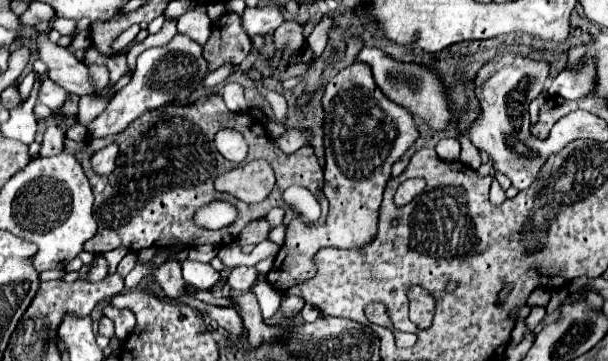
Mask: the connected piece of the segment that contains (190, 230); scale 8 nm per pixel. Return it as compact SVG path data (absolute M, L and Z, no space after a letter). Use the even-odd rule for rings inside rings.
M221 96L199 98L193 106L165 104L159 110L151 110L133 120L121 134L99 138L97 144L89 142L89 156L111 142L117 142L121 146L117 170L113 172L113 192L109 178L99 178L93 172L87 174L93 184L95 196L93 216L99 224L97 234L85 244L85 250L93 254L103 254L119 246L127 246L129 250L165 248L175 242L183 242L189 248L199 244L227 246L237 240L239 232L249 222L267 216L267 212L275 206L285 208L281 194L289 186L307 188L317 196L323 212L327 212L327 198L321 192L323 168L319 166L313 148L305 146L293 154L281 152L271 142L259 120L255 120L247 112L231 112ZM227 126L235 126L235 130L245 134L245 142L249 142L249 152L243 164L249 164L251 160L267 160L275 170L275 188L261 204L241 204L239 200L227 196L227 192L215 190L215 180L223 172L239 166L223 158L215 146L215 134ZM211 200L227 200L229 204L235 204L235 208L239 208L239 220L235 220L235 224L229 224L227 228L221 228L219 232L207 232L205 228L199 228L195 220L191 220L191 216L195 216L195 208L203 208L203 204L209 204Z

